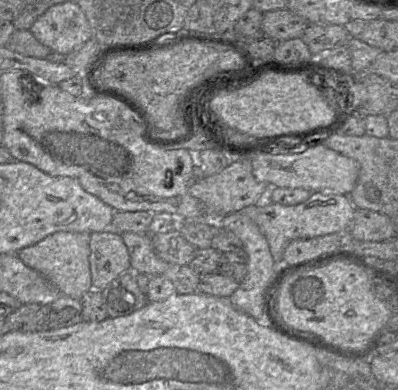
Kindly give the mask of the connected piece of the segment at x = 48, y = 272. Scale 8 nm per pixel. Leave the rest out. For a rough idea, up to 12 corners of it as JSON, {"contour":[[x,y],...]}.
{"contour":[[59,231],[17,255],[61,294],[93,289],[90,233]]}

